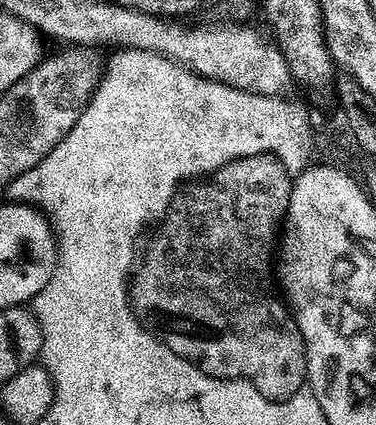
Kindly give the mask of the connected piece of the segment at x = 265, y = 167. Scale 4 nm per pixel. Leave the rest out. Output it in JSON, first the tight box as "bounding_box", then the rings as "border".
{"bounding_box":[132,152,308,402],"border":[[[270,152],[247,154],[227,162],[225,166],[219,166],[213,174],[209,175],[207,182],[210,183],[199,188],[198,195],[167,224],[166,231],[155,240],[154,262],[158,265],[158,274],[144,279],[143,282],[136,283],[135,286],[133,283],[132,286],[134,315],[137,316],[145,330],[149,330],[165,346],[172,348],[172,352],[176,352],[192,365],[199,366],[205,374],[211,374],[214,378],[244,378],[247,382],[252,383],[265,398],[271,398],[274,402],[291,398],[296,391],[303,389],[308,382],[306,376],[306,346],[302,342],[302,333],[294,320],[293,313],[288,309],[287,303],[276,293],[276,282],[272,277],[272,255],[275,253],[276,239],[279,237],[280,227],[283,225],[286,209],[290,203],[292,174],[289,174],[289,172],[291,173],[287,163]]]}

